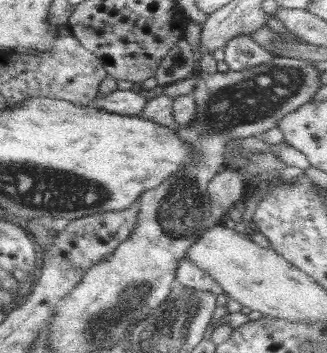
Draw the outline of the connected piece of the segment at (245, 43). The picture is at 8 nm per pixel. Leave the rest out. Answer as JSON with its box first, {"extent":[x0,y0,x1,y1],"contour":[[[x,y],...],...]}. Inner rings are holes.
{"extent":[224,36,274,72],"contour":[[[251,36],[232,38],[224,47],[224,61],[230,70],[235,72],[270,63],[273,57],[274,54],[258,45]]]}

